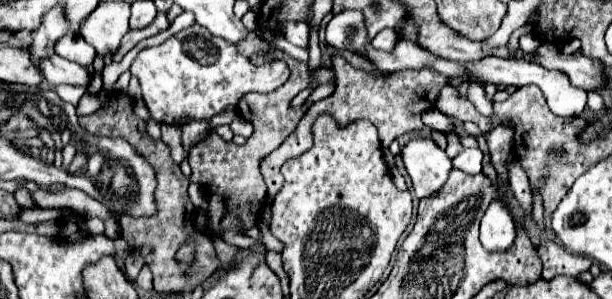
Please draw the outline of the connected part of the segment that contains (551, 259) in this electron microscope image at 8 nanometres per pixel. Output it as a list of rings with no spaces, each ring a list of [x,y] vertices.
[[[555,241],[541,243],[537,251],[543,261],[543,275],[541,275],[543,279],[553,279],[555,275],[577,277],[581,271],[587,271],[591,267],[591,259],[581,255],[571,255]]]

